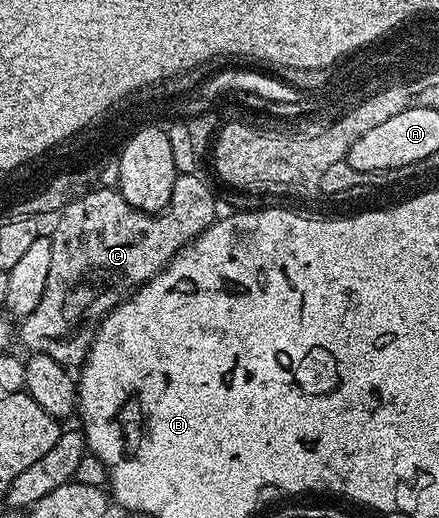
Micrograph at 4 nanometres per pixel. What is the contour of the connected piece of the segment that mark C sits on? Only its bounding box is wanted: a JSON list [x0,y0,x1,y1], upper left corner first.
[19,174,217,366]

